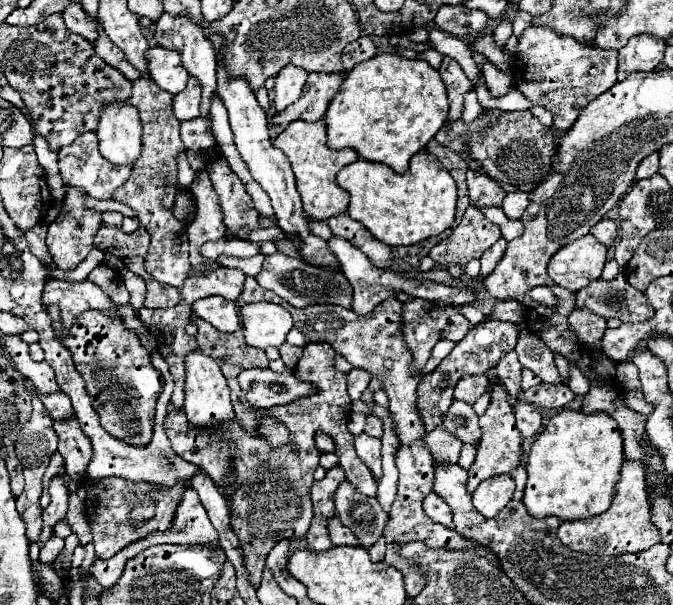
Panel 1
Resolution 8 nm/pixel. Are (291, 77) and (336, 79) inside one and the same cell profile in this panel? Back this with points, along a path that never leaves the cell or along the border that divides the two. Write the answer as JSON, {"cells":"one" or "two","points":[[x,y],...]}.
{"cells":"two","points":[[277,111],[285,110],[287,106],[293,105],[293,102],[296,102],[301,97],[308,75],[310,73]]}

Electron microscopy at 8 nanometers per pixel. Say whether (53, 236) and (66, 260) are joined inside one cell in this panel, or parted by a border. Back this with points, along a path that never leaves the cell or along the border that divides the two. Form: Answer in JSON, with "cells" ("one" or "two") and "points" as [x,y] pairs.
{"cells":"one","points":[[57,248]]}

